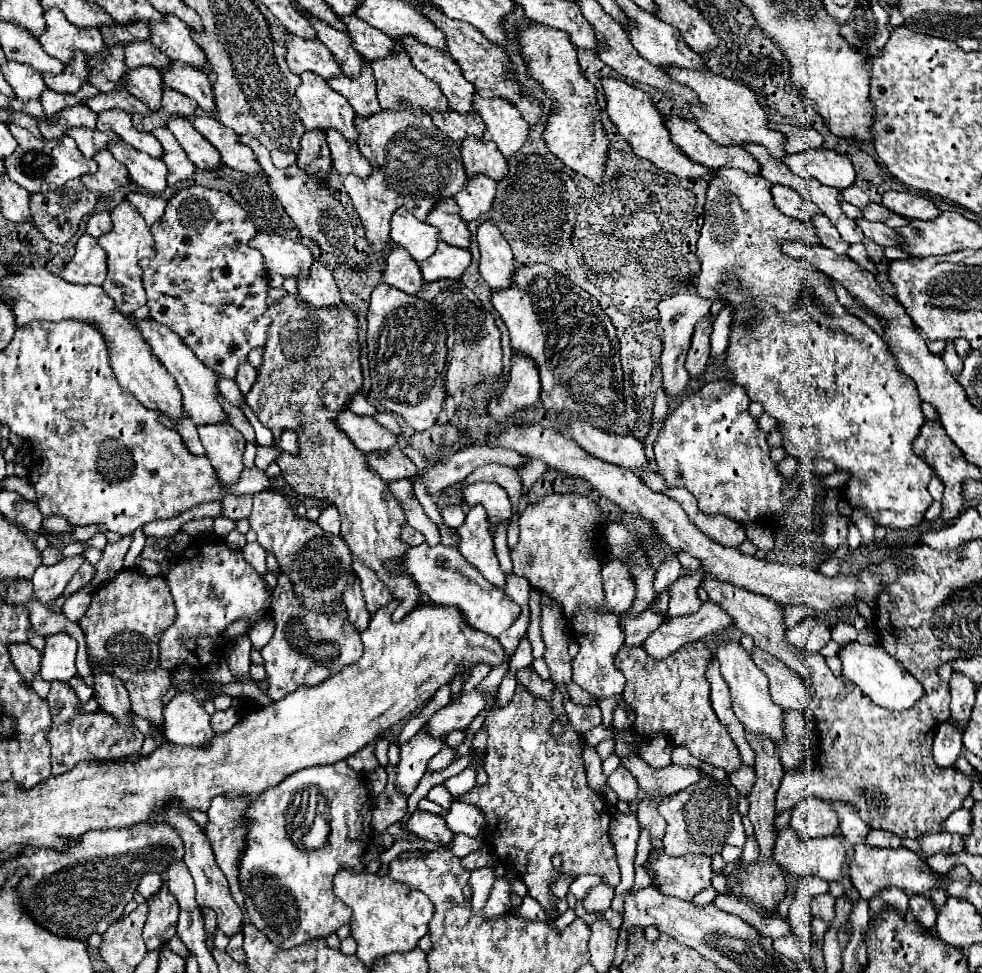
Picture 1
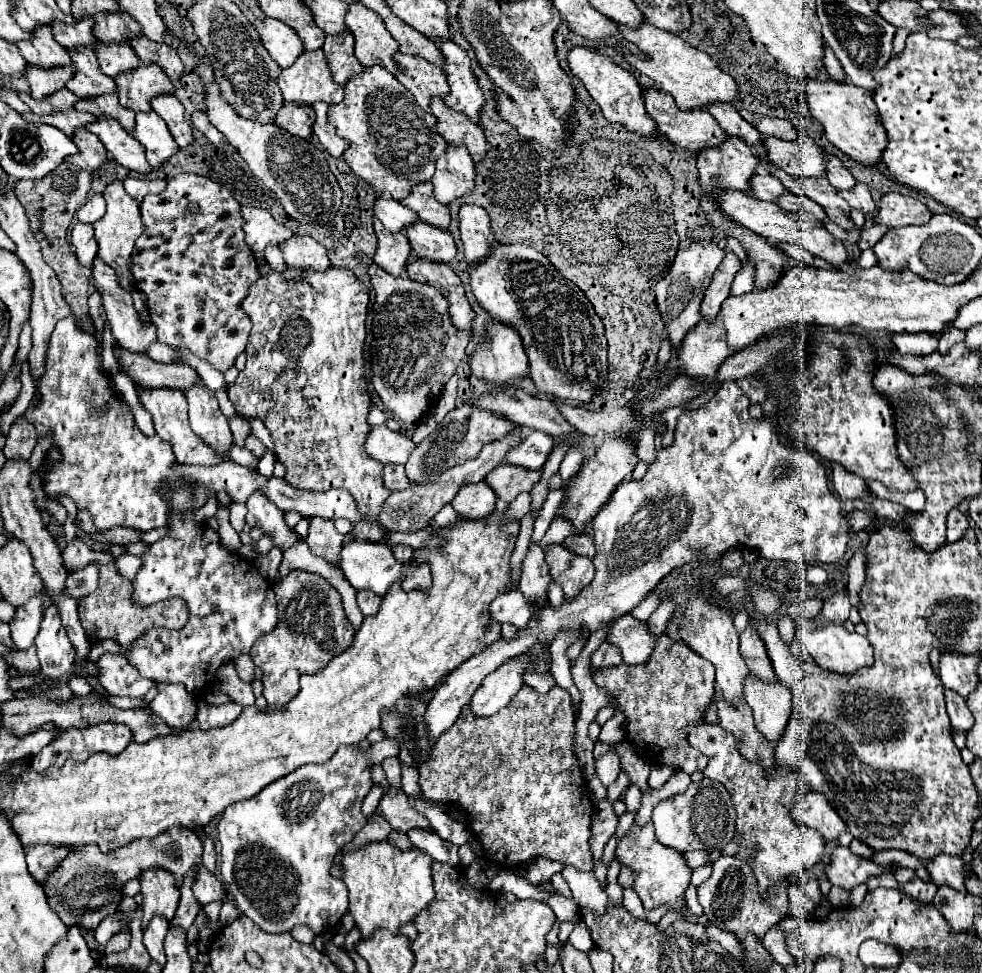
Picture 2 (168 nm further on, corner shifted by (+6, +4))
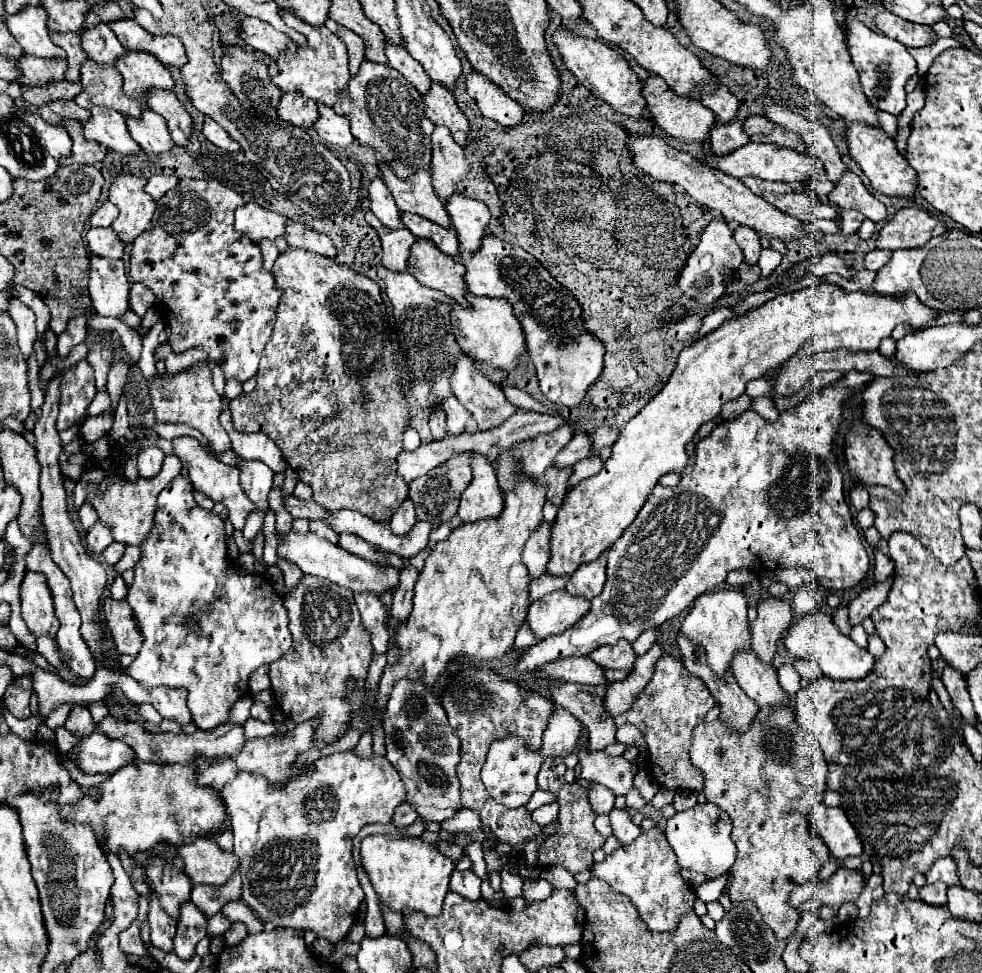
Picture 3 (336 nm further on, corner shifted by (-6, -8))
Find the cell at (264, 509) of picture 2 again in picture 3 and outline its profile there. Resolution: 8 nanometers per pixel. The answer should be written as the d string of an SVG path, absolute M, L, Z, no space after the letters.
M242 460L240 474L242 474L242 484L244 484L242 488L246 490L248 498L254 502L256 512L266 512L274 472L260 460L250 460L250 462Z

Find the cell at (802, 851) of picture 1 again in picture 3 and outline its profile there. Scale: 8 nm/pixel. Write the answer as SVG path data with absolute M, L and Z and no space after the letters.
M782 706L760 710L746 734L734 734L718 720L702 722L694 730L690 760L704 772L704 794L708 802L716 802L722 810L726 810L734 824L734 842L738 854L732 866L734 882L730 886L730 900L756 902L758 910L764 914L764 922L778 938L792 936L800 914L794 906L790 906L788 894L796 886L806 884L830 860L828 846L816 834L810 834L808 828L808 814L816 804L822 802L826 790L824 780L828 768L820 744L814 738L806 738L806 734L794 722L794 710L790 706Z

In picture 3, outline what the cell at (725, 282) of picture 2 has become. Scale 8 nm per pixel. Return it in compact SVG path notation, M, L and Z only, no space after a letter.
M740 226L734 232L734 240L744 252L744 262L748 266L754 266L758 262L758 256L760 256L760 238L758 238L758 234L754 234L754 230L746 230L746 226Z

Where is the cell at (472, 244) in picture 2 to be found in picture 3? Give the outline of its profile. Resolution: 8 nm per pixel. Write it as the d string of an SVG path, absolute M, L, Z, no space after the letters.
M454 194L454 198L450 198L450 202L446 204L446 210L450 214L452 226L458 232L458 240L462 248L466 248L472 254L478 252L490 224L488 206L478 200L470 200L460 194Z

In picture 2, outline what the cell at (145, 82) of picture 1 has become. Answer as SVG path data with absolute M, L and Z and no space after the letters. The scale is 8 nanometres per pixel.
M104 44L98 46L96 52L96 58L98 58L98 66L100 70L110 76L110 78L116 78L120 72L124 70L132 70L134 66L140 64L138 56L134 54L134 50L128 46L128 44Z

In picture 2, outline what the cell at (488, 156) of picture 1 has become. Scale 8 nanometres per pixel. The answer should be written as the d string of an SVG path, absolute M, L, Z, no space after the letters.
M432 98L430 112L436 118L438 132L446 138L446 142L464 144L474 160L482 160L486 150L490 150L482 128L476 122L470 122L470 118L466 118L464 114L458 114L458 110L450 110L450 106L442 102L442 98Z

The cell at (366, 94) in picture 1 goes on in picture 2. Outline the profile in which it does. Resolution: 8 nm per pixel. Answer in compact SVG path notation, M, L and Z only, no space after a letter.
M348 30L342 34L326 36L324 50L328 56L332 76L338 84L346 84L348 78L362 72L362 64L354 56L354 36Z

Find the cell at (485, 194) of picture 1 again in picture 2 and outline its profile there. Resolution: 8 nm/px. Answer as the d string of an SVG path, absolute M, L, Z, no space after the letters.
M448 144L446 154L436 158L436 172L432 176L434 198L440 204L448 204L474 188L474 160L466 146Z

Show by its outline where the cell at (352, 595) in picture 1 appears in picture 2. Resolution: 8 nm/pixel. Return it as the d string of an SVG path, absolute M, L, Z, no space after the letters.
M310 518L306 544L316 556L322 556L330 560L334 566L338 566L338 554L340 554L342 542L344 542L344 536L334 528L332 520Z

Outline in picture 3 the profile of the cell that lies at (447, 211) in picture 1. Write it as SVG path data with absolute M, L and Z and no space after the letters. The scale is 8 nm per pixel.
M380 164L380 170L382 170L382 178L384 178L386 186L390 188L400 212L418 214L430 222L436 222L438 226L444 226L444 228L452 226L446 206L434 192L430 174L420 170L418 174L414 174L414 178L400 180L392 174L392 170L388 166Z

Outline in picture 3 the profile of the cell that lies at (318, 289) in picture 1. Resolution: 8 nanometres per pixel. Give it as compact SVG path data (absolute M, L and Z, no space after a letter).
M288 220L286 242L292 248L302 248L302 250L326 256L326 258L336 258L336 248L328 236L318 234L318 232L306 228L304 224L296 222L296 220Z

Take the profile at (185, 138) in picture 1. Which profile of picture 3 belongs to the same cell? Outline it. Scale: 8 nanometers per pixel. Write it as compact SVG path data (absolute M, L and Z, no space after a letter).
M152 90L150 96L146 98L146 104L150 110L154 110L166 118L172 140L178 146L188 146L190 134L192 134L192 118L184 110L184 106L176 98L176 94L168 92L168 90Z

